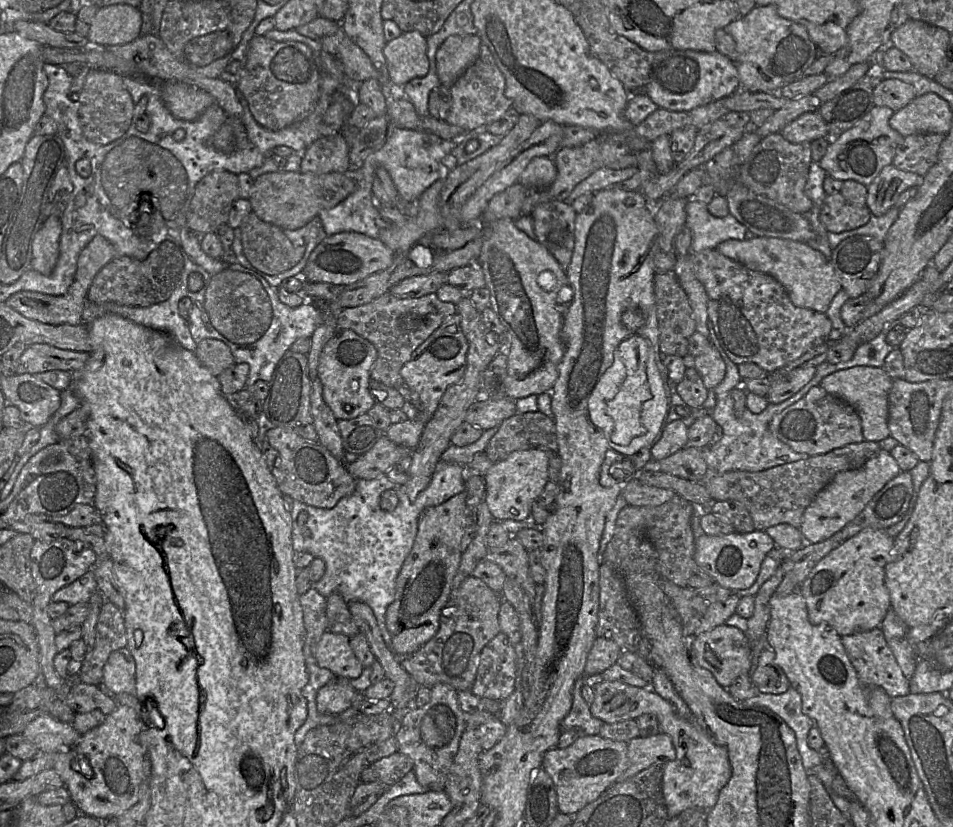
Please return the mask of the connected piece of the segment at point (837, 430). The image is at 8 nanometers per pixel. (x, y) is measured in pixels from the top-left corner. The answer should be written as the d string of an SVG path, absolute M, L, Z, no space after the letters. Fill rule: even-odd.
M820 386L812 387L800 400L776 415L769 423L769 430L795 452L809 456L825 454L847 444L864 441L857 410Z

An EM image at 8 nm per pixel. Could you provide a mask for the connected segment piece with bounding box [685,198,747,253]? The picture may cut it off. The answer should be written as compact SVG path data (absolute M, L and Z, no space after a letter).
M689 199L685 206L685 226L691 231L691 253L716 247L728 240L744 240L747 228L731 214L718 218L712 216L707 205L695 199Z

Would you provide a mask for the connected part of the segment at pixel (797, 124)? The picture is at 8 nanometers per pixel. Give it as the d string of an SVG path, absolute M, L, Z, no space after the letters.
M818 111L806 112L788 123L780 132L791 143L812 142L828 137L828 127Z

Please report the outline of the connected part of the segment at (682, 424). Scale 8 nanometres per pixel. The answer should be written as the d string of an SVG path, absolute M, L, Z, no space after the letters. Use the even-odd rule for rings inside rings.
M682 419L667 422L661 438L651 449L652 459L660 461L683 449L688 441L688 428L688 422Z

